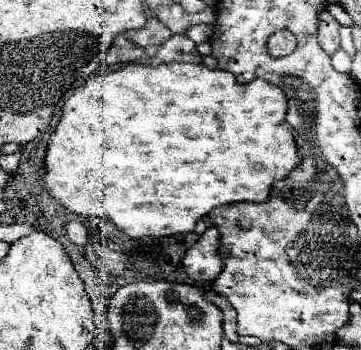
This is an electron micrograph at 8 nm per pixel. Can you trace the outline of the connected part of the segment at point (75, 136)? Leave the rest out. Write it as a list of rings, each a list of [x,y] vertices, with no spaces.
[[[140,63],[126,65],[112,73],[88,77],[74,91],[74,95],[62,105],[60,121],[48,139],[48,149],[44,155],[46,173],[42,175],[42,181],[50,197],[62,203],[68,211],[82,217],[108,217],[112,225],[118,231],[126,233],[130,239],[142,239],[148,235],[168,237],[176,233],[190,233],[194,231],[196,221],[208,215],[214,207],[220,207],[226,203],[238,203],[238,201],[266,201],[272,183],[276,179],[284,179],[298,165],[300,157],[298,157],[290,127],[286,127],[284,115],[286,115],[286,97],[282,89],[264,79],[254,79],[246,85],[240,85],[236,83],[234,75],[226,71],[208,69],[206,65],[192,65],[192,63],[170,63],[170,65],[160,63],[156,67],[140,65]]]

